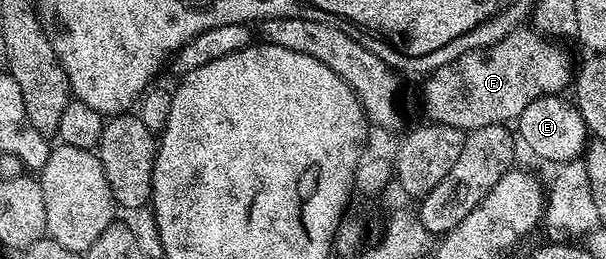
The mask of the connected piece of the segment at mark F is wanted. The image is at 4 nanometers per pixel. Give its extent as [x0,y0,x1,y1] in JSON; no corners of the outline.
[421,28,571,131]

